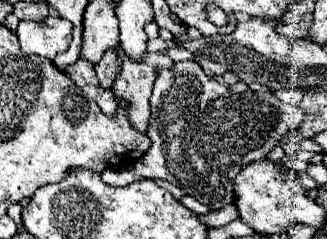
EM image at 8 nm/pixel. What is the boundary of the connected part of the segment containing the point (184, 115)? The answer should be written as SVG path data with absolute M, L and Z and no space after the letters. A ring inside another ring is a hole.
M180 62L172 70L162 68L160 72L156 72L154 92L150 96L150 110L152 110L152 120L148 128L148 138L152 140L152 146L132 166L104 170L102 172L104 182L112 186L126 186L142 178L168 180L174 186L182 188L184 194L194 196L202 204L208 204L210 210L220 210L226 204L232 204L234 200L232 186L236 174L242 168L246 168L250 162L266 158L266 154L278 144L278 140L286 132L296 130L298 124L304 120L304 110L300 106L282 102L272 92L258 94L246 90L244 94L234 94L228 86L216 82L210 74L206 74L196 62Z

